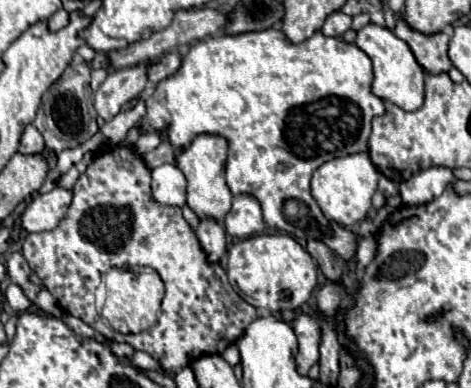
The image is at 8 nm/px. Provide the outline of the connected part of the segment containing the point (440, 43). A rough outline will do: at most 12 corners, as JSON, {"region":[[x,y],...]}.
{"region":[[397,19],[393,33],[427,73],[451,69],[447,33],[425,35]]}

